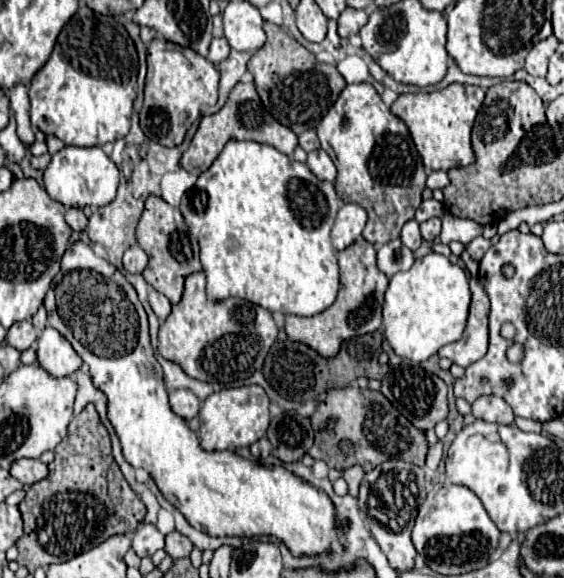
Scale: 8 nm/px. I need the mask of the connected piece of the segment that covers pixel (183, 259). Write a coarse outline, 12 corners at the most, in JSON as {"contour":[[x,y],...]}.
{"contour":[[150,195],[136,239],[144,279],[172,305],[202,271],[180,211]]}

